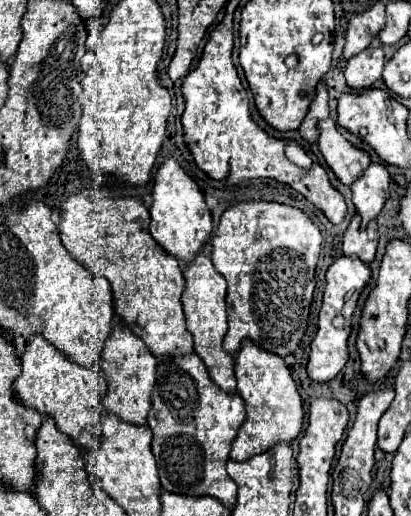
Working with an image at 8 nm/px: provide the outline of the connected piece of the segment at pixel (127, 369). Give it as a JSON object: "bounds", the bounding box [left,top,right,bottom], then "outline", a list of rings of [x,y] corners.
{"bounds":[102,324,156,424],"outline":[[[116,324],[106,340],[106,348],[102,354],[102,370],[108,376],[108,392],[102,400],[106,412],[116,414],[124,422],[146,424],[146,416],[150,410],[152,386],[156,382],[156,356],[146,348],[144,340],[138,338],[126,324]]]}

